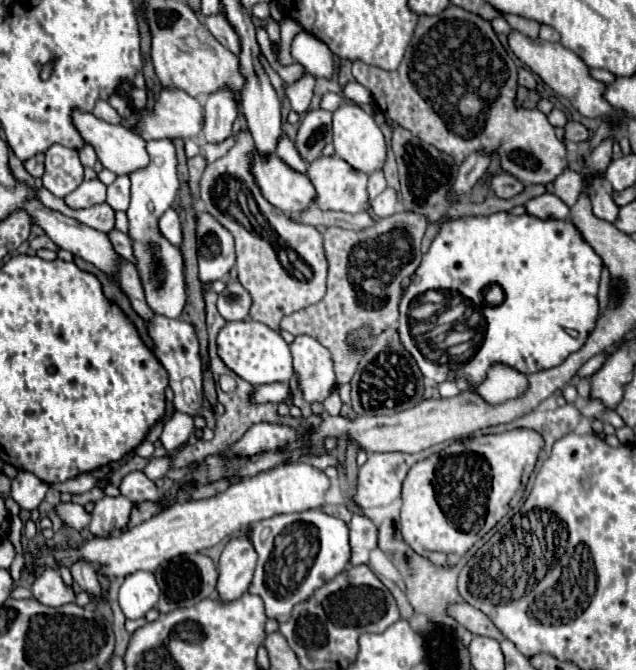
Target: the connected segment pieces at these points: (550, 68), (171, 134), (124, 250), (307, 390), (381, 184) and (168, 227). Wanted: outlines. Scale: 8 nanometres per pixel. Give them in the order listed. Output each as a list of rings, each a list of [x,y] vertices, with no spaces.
[[[512,30],[508,34],[508,46],[530,72],[538,74],[558,96],[568,98],[582,116],[596,118],[596,116],[606,116],[612,112],[610,104],[606,104],[606,100],[602,98],[606,84],[590,78],[588,66],[582,64],[582,60],[578,60],[578,56],[574,52],[570,52],[568,48],[562,48],[562,44],[552,44],[542,38],[532,40],[532,38],[520,34],[518,30]]]
[[[162,88],[162,92],[156,96],[152,108],[136,110],[136,124],[130,126],[130,130],[144,140],[160,140],[160,138],[188,138],[196,136],[202,128],[202,108],[200,104],[188,96],[184,90],[178,88]]]
[[[112,230],[112,232],[110,232],[110,240],[112,240],[112,244],[114,244],[114,250],[116,250],[122,258],[126,258],[128,262],[136,264],[134,242],[132,242],[132,238],[130,238],[128,234],[122,234],[120,230]]]
[[[300,334],[290,344],[294,374],[298,378],[296,388],[308,404],[324,402],[334,386],[334,362],[328,348],[324,348],[316,338]]]
[[[374,172],[374,176],[370,176],[370,180],[368,180],[368,202],[372,202],[374,196],[378,196],[384,188],[386,188],[384,174],[382,172]]]
[[[174,208],[166,210],[160,220],[158,220],[158,230],[160,234],[170,242],[170,244],[180,244],[182,242],[182,230],[180,230],[180,220]]]

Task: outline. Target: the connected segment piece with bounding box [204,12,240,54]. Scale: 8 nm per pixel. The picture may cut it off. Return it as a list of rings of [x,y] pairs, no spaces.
[[[220,12],[206,16],[206,18],[204,18],[204,24],[206,24],[206,28],[210,30],[210,34],[212,34],[224,48],[228,48],[228,50],[234,52],[234,54],[240,52],[238,36],[234,36],[232,26],[228,24],[228,20],[226,20]]]

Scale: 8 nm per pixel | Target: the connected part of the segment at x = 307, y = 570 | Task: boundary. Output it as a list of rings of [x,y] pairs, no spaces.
[[[320,510],[278,514],[268,520],[254,522],[248,526],[248,540],[258,554],[256,574],[248,592],[262,598],[266,616],[278,624],[290,618],[296,604],[308,600],[318,588],[338,576],[350,560],[348,526]]]

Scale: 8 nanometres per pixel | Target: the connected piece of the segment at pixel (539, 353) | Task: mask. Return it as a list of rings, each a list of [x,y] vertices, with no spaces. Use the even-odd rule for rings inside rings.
[[[496,212],[490,216],[464,216],[446,220],[438,234],[434,236],[430,250],[422,256],[418,270],[412,276],[410,286],[406,288],[400,314],[402,320],[408,320],[408,306],[414,298],[422,296],[428,290],[454,290],[468,298],[474,310],[484,318],[474,328],[474,336],[466,344],[458,344],[452,348],[442,348],[440,344],[416,344],[416,340],[406,340],[406,350],[414,356],[418,368],[426,378],[436,380],[438,384],[444,380],[468,380],[470,384],[478,384],[482,376],[486,376],[486,368],[494,362],[510,364],[524,374],[534,374],[546,368],[554,368],[566,360],[572,352],[580,350],[594,330],[598,320],[598,286],[600,286],[600,270],[602,258],[594,252],[594,248],[584,240],[582,232],[570,220],[542,220],[532,214],[514,216],[510,212]],[[492,284],[498,284],[504,292],[502,304],[488,304],[486,292]],[[568,330],[578,330],[578,338],[572,338]]]

